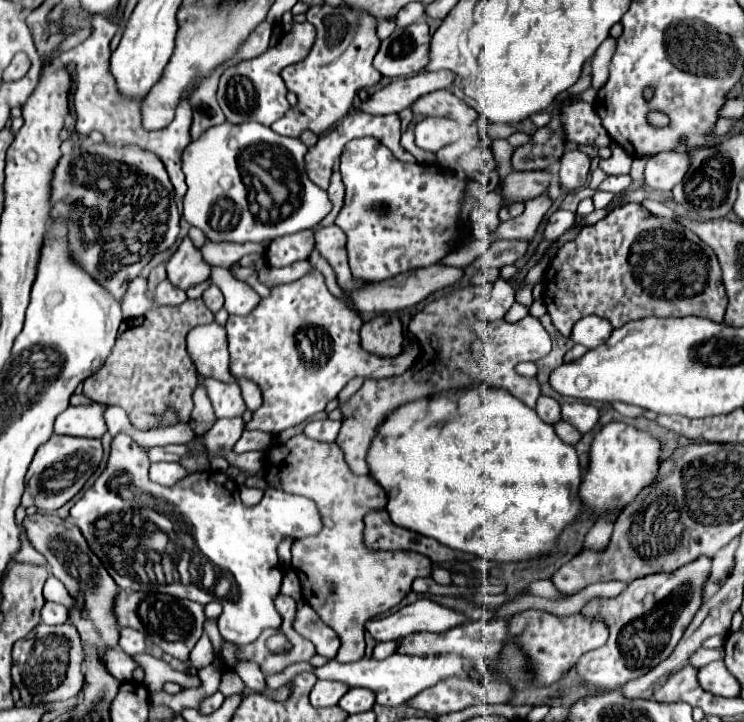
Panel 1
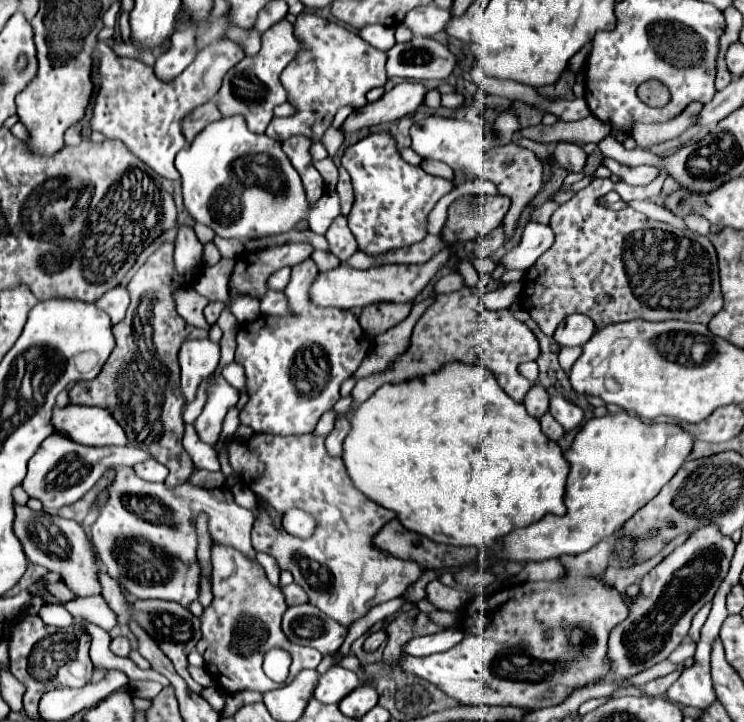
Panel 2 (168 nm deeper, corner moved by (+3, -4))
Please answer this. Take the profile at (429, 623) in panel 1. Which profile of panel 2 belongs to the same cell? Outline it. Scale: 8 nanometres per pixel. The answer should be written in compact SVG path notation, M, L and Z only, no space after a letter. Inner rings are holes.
M378 631L378 633L372 633L366 641L364 641L364 645L362 645L362 649L364 651L376 651L382 643L386 641L386 633L384 631Z

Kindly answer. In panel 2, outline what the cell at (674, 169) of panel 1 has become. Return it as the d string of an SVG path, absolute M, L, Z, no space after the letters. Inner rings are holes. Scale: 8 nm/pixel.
M604 159L604 165L628 185L648 185L658 175L658 167L652 167L652 165L628 167L628 165L622 165L614 159Z

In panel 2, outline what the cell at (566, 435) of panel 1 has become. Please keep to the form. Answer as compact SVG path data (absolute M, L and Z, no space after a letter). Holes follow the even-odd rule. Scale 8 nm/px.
M544 413L544 415L540 417L540 425L542 425L544 435L546 435L548 439L552 439L552 441L558 441L558 439L564 435L562 425L560 425L550 413Z

